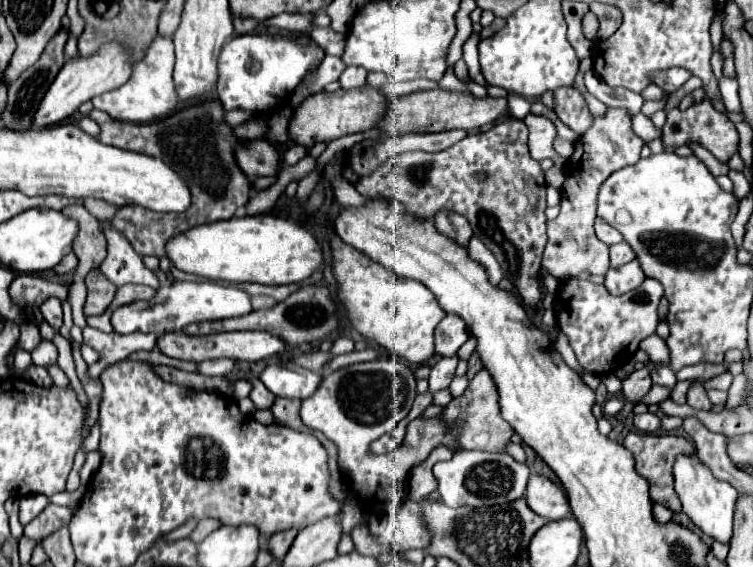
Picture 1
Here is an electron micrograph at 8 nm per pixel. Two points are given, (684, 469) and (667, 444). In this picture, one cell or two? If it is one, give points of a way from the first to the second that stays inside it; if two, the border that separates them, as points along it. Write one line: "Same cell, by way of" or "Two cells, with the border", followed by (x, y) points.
Two cells, with the border (682, 511), (681, 500), (679, 499), (679, 496), (677, 495), (677, 492), (674, 488), (674, 475), (672, 470), (676, 458), (679, 455), (695, 455)

